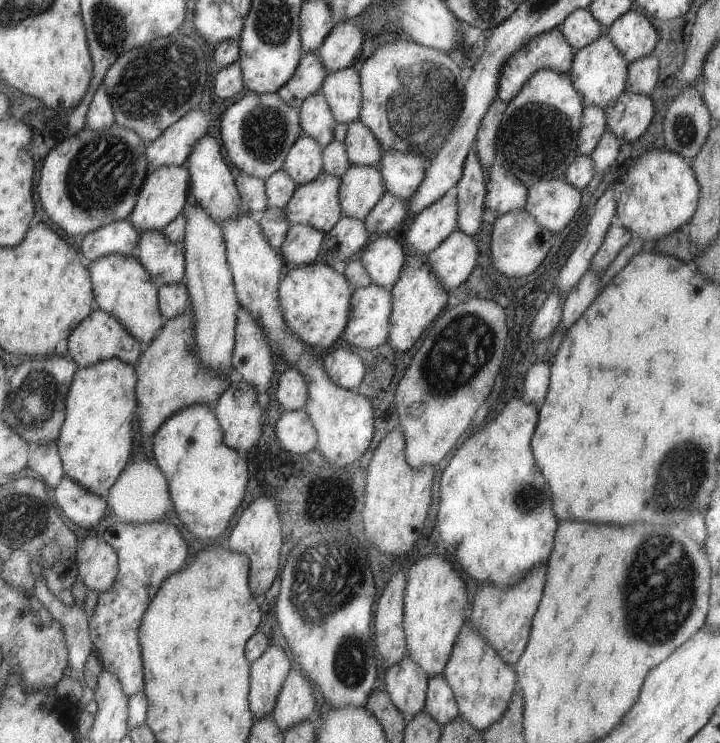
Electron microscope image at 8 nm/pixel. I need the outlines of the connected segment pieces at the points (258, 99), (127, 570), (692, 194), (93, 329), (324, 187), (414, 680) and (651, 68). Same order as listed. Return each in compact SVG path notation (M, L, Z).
M246 90L246 94L222 114L220 134L230 162L242 170L238 172L234 166L230 166L236 176L241 200L248 212L258 216L270 207L266 197L266 178L283 169L287 152L302 135L299 111L286 104L278 93L257 94Z
M114 522L102 536L114 548L118 556L119 572L114 584L98 596L89 621L89 634L94 653L103 661L106 668L110 659L110 672L120 680L124 694L130 697L136 692L145 691L144 664L140 647L140 624L150 602L158 594L162 582L188 564L188 544L184 542L180 530L168 522L124 523Z
M663 145L635 159L624 184L626 188L617 202L617 223L644 241L660 240L680 230L698 208L700 190L691 164Z
M104 310L93 311L68 338L68 357L72 358L79 367L90 367L102 360L110 360L110 358L120 358L126 364L132 364L136 367L139 364L142 350L140 342L126 332L126 328L118 322L112 314L104 312Z
M322 172L316 180L298 185L286 204L286 218L291 226L306 224L329 232L343 217L340 208L341 178Z
M408 655L387 668L386 691L394 706L402 712L405 723L425 710L428 680L426 672Z
M648 55L634 60L627 67L626 92L651 96L658 84L659 60Z

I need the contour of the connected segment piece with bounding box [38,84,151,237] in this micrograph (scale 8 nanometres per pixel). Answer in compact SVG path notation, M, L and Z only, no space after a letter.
M104 84L98 86L87 113L86 127L58 142L44 158L38 194L50 220L66 236L75 237L128 219L151 171L146 148L147 142L136 132L115 123L110 96Z

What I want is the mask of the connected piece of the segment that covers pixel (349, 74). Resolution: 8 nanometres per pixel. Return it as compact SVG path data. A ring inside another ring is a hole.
M358 66L331 72L321 92L337 123L348 126L359 120L362 92Z

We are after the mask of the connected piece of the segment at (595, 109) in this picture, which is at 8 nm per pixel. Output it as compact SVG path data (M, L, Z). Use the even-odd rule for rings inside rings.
M591 104L585 106L578 140L579 155L589 156L594 151L607 130L607 116L605 109Z

